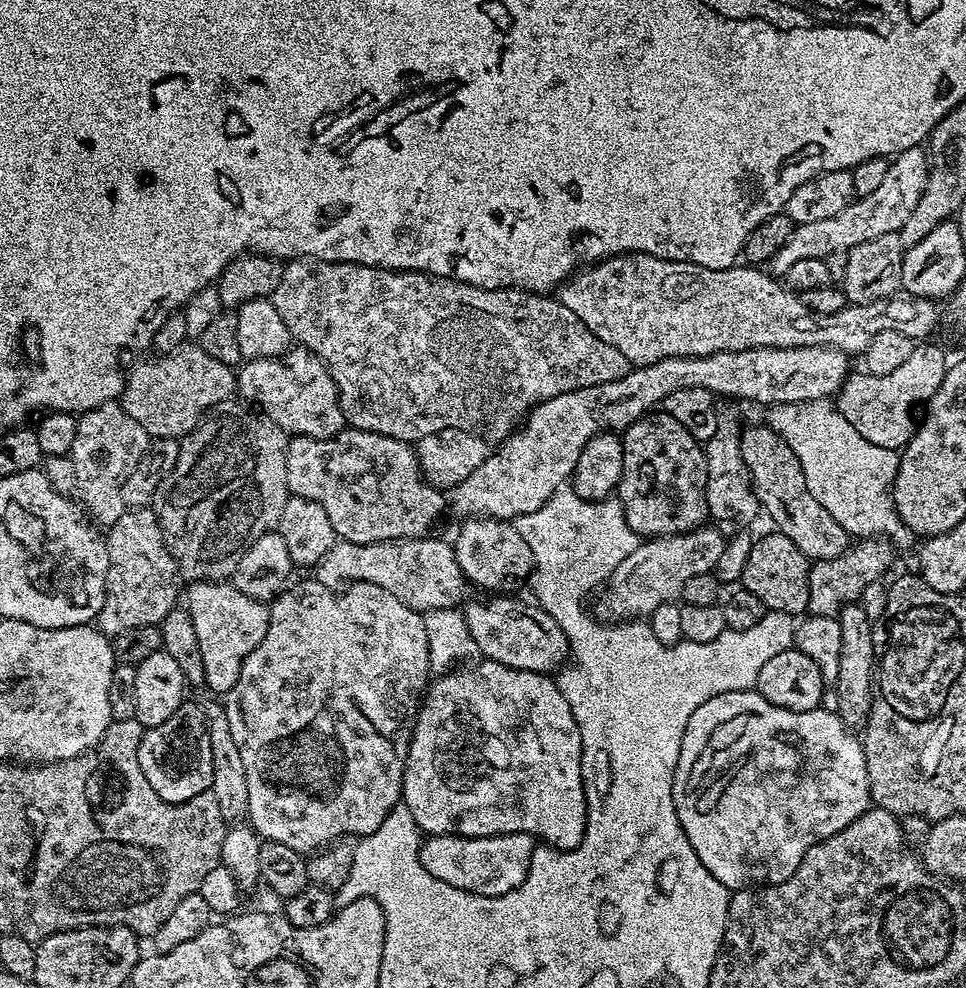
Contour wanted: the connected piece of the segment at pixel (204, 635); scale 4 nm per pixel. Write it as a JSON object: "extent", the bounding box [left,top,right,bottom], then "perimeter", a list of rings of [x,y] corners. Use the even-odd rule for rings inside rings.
{"extent":[186,580,269,694],"perimeter":[[[205,580],[191,585],[188,592],[186,609],[193,619],[195,633],[198,636],[199,649],[202,650],[205,685],[207,690],[227,694],[238,682],[242,662],[266,638],[269,605],[262,600],[255,600],[231,582]]]}

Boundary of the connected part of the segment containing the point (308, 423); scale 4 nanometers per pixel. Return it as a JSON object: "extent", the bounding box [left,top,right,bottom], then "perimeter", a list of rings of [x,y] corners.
{"extent":[236,346,346,440],"perimeter":[[[293,346],[282,356],[241,363],[236,372],[236,392],[241,401],[255,406],[265,416],[271,418],[289,437],[309,436],[325,440],[338,434],[346,426],[334,378],[328,373],[328,367],[303,346]]]}

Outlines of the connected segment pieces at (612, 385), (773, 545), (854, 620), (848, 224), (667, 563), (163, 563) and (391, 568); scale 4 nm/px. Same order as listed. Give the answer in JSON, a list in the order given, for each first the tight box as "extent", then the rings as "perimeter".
[{"extent":[450,348,850,522],"perimeter":[[[751,348],[750,350],[742,350],[741,352],[719,352],[713,356],[683,356],[682,358],[668,358],[662,362],[654,362],[653,364],[645,364],[643,366],[633,367],[625,376],[618,378],[614,382],[602,382],[595,384],[589,388],[579,388],[578,390],[570,390],[558,394],[549,400],[543,400],[542,403],[536,405],[535,408],[528,414],[523,421],[522,427],[513,432],[507,440],[499,445],[500,448],[493,451],[486,458],[486,462],[482,462],[482,466],[478,466],[478,470],[474,470],[474,474],[470,474],[470,478],[466,478],[461,484],[456,485],[450,496],[450,504],[461,512],[461,517],[464,518],[491,518],[493,520],[506,520],[509,522],[515,521],[518,516],[525,516],[534,510],[541,508],[554,494],[554,490],[565,487],[566,481],[576,471],[576,463],[582,454],[582,450],[586,446],[586,442],[590,442],[590,438],[594,438],[599,432],[613,431],[617,434],[623,433],[624,429],[629,428],[634,422],[641,420],[643,416],[649,415],[653,410],[659,409],[663,405],[664,400],[670,394],[674,394],[674,390],[682,390],[690,386],[698,386],[710,390],[717,397],[737,396],[740,400],[753,400],[756,404],[764,404],[763,406],[771,406],[773,404],[793,404],[794,402],[810,402],[811,400],[827,401],[829,398],[835,397],[836,393],[844,385],[844,381],[850,375],[850,358],[845,352],[839,352],[833,348]]]},{"extent":[739,534,810,618],"perimeter":[[[773,534],[755,541],[750,550],[750,558],[746,558],[746,570],[742,570],[739,583],[750,594],[758,594],[769,610],[776,614],[787,614],[793,618],[808,612],[810,586],[808,585],[808,569],[810,561],[807,556],[790,542],[790,538]]]},{"extent":[834,602,878,730],"perimeter":[[[858,602],[846,604],[838,614],[842,626],[842,658],[838,662],[838,678],[834,681],[836,688],[835,711],[841,720],[853,730],[863,729],[868,723],[872,710],[874,681],[878,676],[878,644],[872,637],[874,621]]]},{"extent":[770,147,928,274],"perimeter":[[[918,147],[902,150],[897,156],[891,157],[886,179],[878,185],[878,190],[874,190],[874,194],[866,194],[853,200],[850,206],[846,206],[846,210],[842,210],[842,214],[834,214],[834,218],[825,218],[822,222],[797,224],[786,246],[782,246],[778,254],[774,254],[770,262],[771,271],[783,274],[790,270],[790,266],[795,266],[805,258],[826,260],[827,256],[836,250],[849,252],[851,248],[858,246],[858,242],[870,242],[870,238],[899,232],[902,222],[910,218],[910,210],[914,210],[918,198],[922,198],[927,177],[928,157],[925,149]]]},{"extent":[596,527,725,622],"perimeter":[[[708,527],[695,528],[683,536],[645,539],[630,558],[617,560],[616,569],[606,577],[604,593],[596,600],[596,619],[601,622],[631,622],[651,617],[658,606],[679,601],[686,578],[713,571],[724,549],[725,533]]]},{"extent":[95,507,182,638],"perimeter":[[[151,507],[128,508],[122,518],[107,529],[106,539],[106,594],[102,610],[95,618],[95,627],[111,638],[122,634],[122,630],[134,630],[138,626],[160,626],[172,608],[177,607],[176,595],[180,592],[182,577],[166,546],[155,511]]]},{"extent":[314,539,470,614],"perimeter":[[[436,539],[387,540],[369,544],[340,540],[330,554],[316,564],[314,578],[322,586],[337,590],[361,582],[382,586],[382,590],[390,590],[398,602],[406,602],[406,606],[421,614],[435,608],[455,608],[469,599],[470,585],[462,574],[462,566],[458,566],[455,547],[449,541],[447,544]]]}]

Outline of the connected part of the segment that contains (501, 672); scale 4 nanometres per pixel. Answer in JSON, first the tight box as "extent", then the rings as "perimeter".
{"extent":[403,659,588,852],"perimeter":[[[481,659],[479,663],[480,664],[473,663],[471,666],[457,667],[453,671],[437,675],[435,679],[429,683],[424,693],[420,712],[416,716],[416,729],[412,732],[412,741],[408,747],[408,757],[406,758],[406,766],[404,767],[403,807],[407,808],[408,814],[414,818],[417,829],[428,836],[501,836],[502,834],[530,834],[537,841],[543,842],[545,845],[558,848],[562,852],[569,852],[572,848],[576,848],[580,845],[584,837],[584,831],[588,829],[588,803],[586,802],[584,783],[582,782],[582,734],[580,733],[578,722],[574,722],[574,714],[572,713],[570,702],[566,702],[566,698],[562,694],[559,683],[557,683],[551,675],[543,672],[531,672],[530,670],[518,670],[510,666],[502,666],[493,660]]]}

